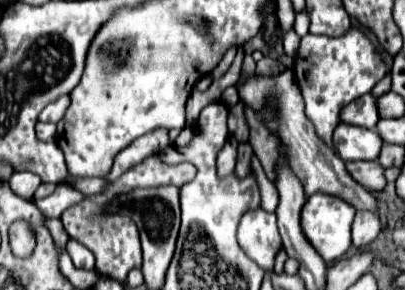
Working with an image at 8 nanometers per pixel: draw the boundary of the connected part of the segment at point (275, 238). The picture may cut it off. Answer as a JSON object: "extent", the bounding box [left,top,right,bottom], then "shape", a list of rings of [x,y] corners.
{"extent":[237,207,281,271],"shape":[[[261,207],[243,213],[237,229],[237,239],[247,257],[251,257],[265,271],[273,269],[275,253],[281,247],[275,213],[267,213]]]}

